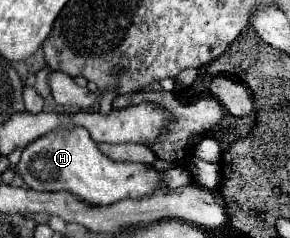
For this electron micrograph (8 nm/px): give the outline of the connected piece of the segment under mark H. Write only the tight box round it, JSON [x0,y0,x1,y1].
[16,127,162,205]

